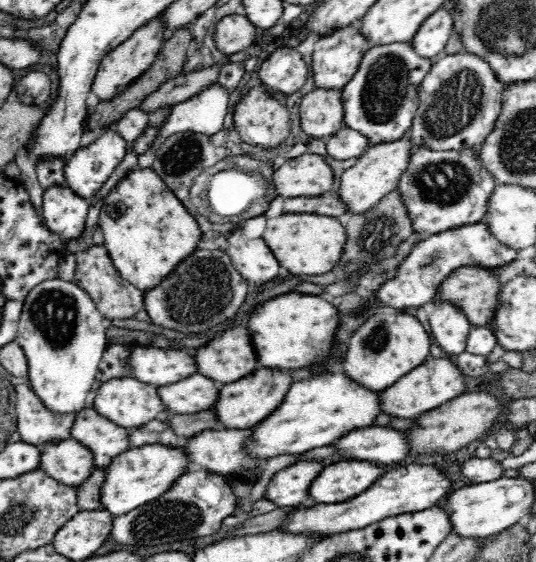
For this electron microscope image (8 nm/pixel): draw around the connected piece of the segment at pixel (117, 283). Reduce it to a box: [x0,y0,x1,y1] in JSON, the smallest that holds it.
[73,244,145,322]

